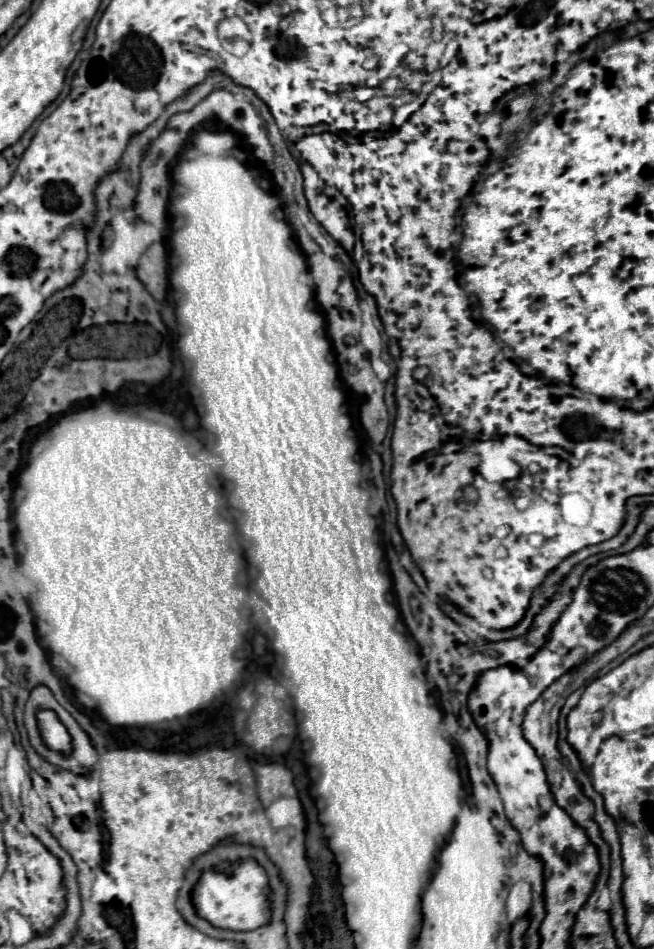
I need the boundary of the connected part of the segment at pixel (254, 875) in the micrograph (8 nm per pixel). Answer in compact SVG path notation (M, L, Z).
M254 858L240 860L234 872L230 874L220 874L214 870L202 872L190 896L192 896L196 914L222 930L236 930L236 932L256 930L268 924L272 916L272 910L270 910L272 892L268 888L268 874Z

